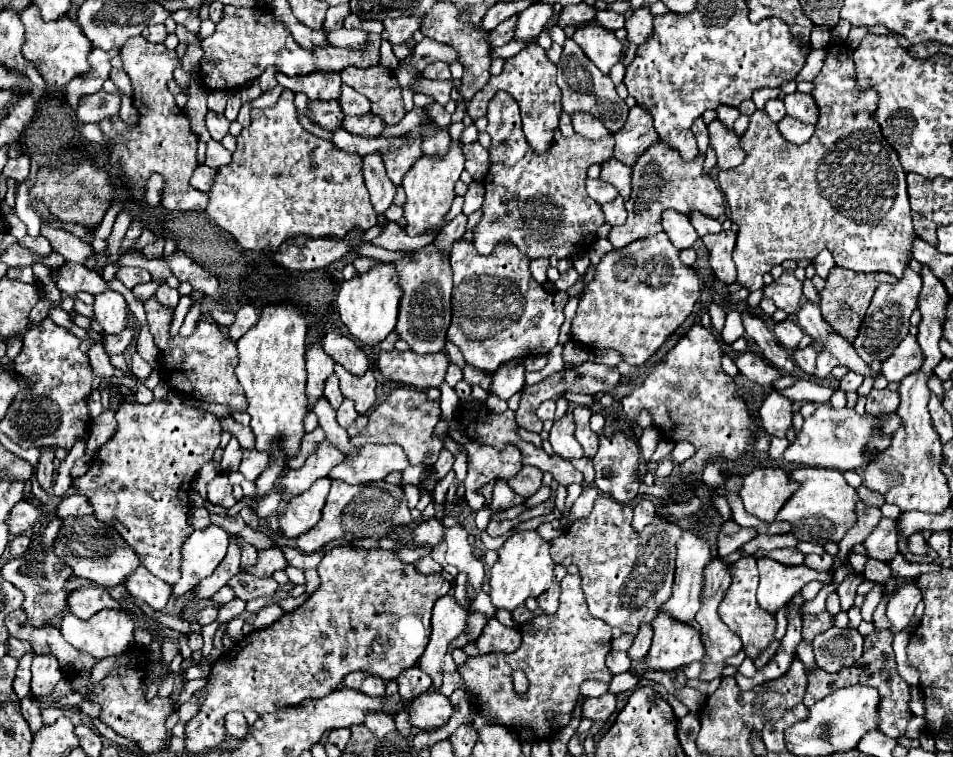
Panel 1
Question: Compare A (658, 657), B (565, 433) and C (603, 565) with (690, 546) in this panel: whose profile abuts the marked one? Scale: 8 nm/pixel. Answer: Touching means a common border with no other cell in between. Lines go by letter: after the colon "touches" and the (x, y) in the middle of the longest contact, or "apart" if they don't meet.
A: touches (674, 618)
B: apart
C: touches (674, 571)

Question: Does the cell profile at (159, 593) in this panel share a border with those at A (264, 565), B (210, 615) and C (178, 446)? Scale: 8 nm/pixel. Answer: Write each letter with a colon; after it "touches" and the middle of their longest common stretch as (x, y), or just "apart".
A: apart
B: apart
C: touches (155, 575)

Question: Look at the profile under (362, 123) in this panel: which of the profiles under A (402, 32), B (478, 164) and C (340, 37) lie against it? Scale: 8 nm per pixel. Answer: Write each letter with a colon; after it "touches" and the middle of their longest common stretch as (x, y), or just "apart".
A: apart
B: apart
C: apart

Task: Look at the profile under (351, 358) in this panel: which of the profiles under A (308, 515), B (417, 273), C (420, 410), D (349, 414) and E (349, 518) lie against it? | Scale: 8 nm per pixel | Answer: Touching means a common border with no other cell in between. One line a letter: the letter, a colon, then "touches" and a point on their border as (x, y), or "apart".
A: apart
B: apart
C: apart
D: apart
E: apart

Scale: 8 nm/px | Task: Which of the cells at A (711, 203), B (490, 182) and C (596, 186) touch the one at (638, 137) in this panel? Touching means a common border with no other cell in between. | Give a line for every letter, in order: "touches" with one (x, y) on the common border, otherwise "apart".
A: touches (644, 152)
B: touches (613, 145)
C: apart

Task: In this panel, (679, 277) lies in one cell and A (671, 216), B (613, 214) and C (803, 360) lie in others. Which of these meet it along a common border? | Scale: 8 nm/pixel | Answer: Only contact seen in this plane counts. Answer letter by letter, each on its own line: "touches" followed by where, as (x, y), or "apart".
A: touches (670, 240)
B: apart
C: apart

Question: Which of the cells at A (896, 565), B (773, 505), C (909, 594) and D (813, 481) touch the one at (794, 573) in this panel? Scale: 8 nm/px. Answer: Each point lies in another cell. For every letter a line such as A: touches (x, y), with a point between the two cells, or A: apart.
A: apart
B: apart
C: apart
D: apart

